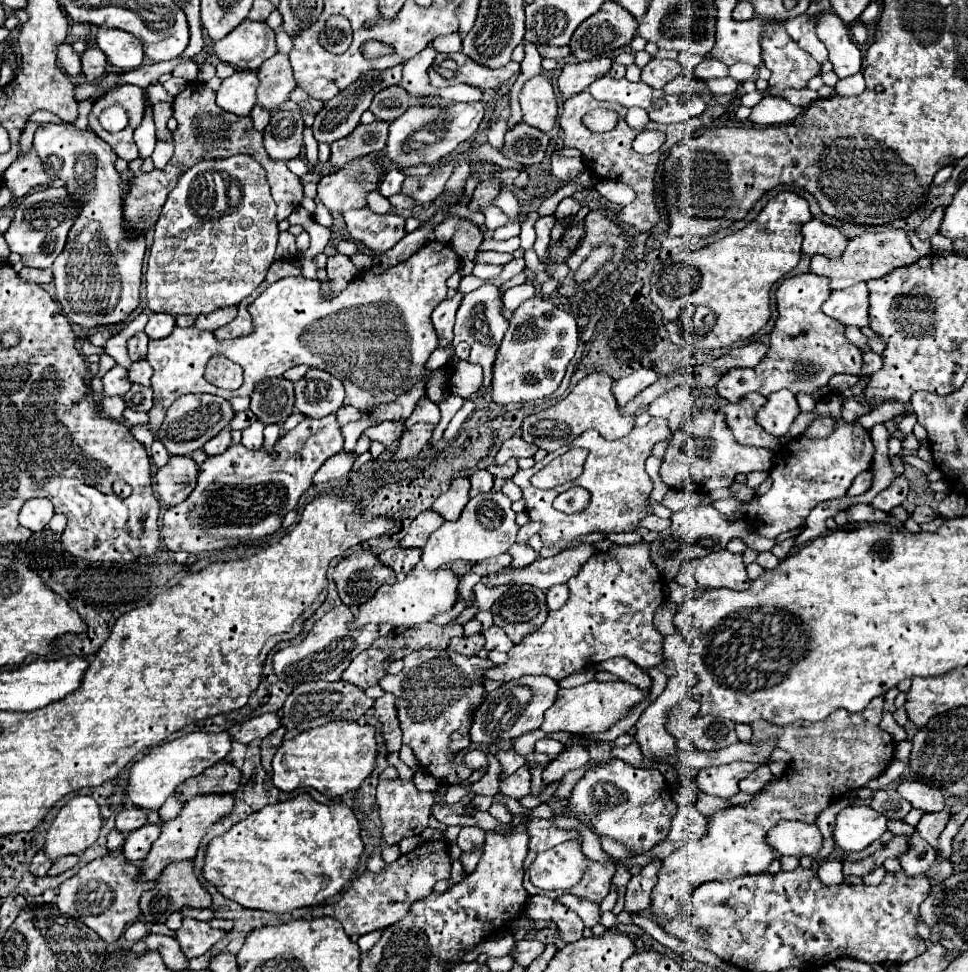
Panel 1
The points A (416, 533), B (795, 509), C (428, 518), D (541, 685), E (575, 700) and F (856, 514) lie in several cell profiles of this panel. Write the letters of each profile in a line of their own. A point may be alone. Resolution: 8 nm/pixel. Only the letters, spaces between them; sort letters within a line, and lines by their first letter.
A C
B
D
E
F

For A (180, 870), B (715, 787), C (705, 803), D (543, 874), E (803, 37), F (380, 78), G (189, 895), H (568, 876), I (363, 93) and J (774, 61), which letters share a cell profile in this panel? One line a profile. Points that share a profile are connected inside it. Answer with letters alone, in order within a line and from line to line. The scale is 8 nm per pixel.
A G
B
C
D H
E
F I
J

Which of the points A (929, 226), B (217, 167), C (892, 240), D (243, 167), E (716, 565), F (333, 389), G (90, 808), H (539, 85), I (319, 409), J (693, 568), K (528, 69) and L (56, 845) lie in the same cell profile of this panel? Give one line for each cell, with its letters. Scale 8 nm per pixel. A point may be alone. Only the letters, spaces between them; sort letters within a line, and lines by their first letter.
A
B D
C
E J
F I
G L
H
K

